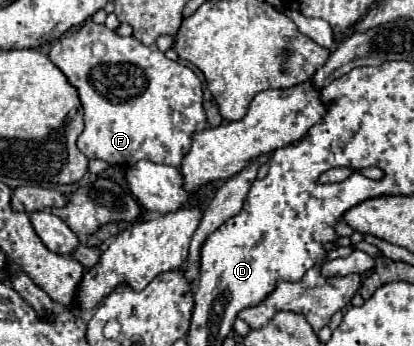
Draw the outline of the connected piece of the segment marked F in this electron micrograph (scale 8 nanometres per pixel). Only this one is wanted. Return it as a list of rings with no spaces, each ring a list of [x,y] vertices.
[[[87,20],[77,32],[69,32],[55,40],[49,58],[79,92],[85,110],[85,130],[81,132],[77,146],[89,160],[99,158],[107,164],[125,166],[131,166],[137,160],[151,160],[155,164],[171,164],[179,168],[183,162],[183,150],[187,154],[191,148],[193,134],[207,128],[201,80],[189,66],[165,58],[155,44],[143,46],[133,36],[117,36],[105,24]]]

